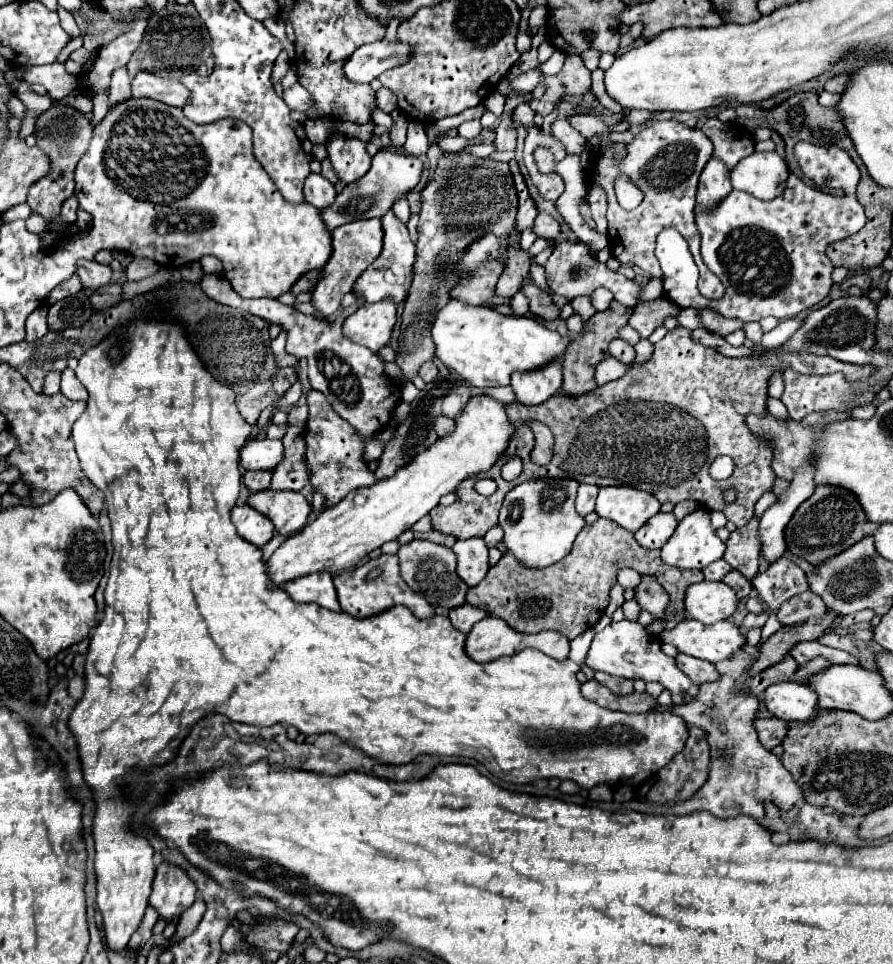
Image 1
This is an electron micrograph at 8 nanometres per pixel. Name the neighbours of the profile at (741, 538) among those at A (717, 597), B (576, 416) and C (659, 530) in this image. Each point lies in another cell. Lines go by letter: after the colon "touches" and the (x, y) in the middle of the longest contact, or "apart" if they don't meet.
A: apart
B: touches (746, 523)
C: apart

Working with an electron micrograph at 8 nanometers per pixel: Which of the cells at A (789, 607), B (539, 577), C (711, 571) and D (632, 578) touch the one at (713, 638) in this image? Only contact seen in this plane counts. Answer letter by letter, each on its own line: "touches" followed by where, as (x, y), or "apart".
A: apart
B: touches (674, 625)
C: apart
D: apart

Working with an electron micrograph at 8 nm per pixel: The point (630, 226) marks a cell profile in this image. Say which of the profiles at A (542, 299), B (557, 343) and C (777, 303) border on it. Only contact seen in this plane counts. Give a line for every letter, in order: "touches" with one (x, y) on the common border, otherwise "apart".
A: apart
B: apart
C: touches (692, 256)

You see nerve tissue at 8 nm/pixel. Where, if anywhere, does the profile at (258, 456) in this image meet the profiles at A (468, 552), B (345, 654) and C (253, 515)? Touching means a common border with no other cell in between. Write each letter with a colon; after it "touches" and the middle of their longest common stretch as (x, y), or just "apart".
A: apart
B: touches (239, 450)
C: apart

